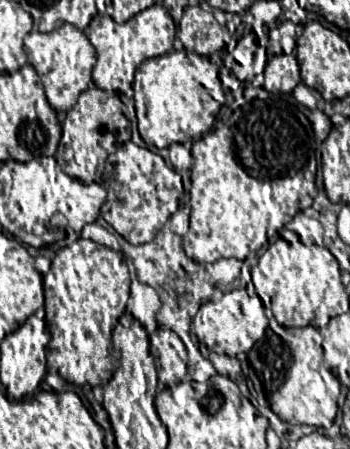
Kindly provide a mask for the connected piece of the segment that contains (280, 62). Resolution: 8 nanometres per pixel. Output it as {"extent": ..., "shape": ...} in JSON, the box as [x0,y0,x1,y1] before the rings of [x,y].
{"extent":[263,54,300,94],"shape":[[[294,54],[277,55],[268,60],[264,69],[263,87],[270,94],[280,94],[280,92],[292,92],[296,84],[300,82],[300,72],[298,72],[298,60]]]}

